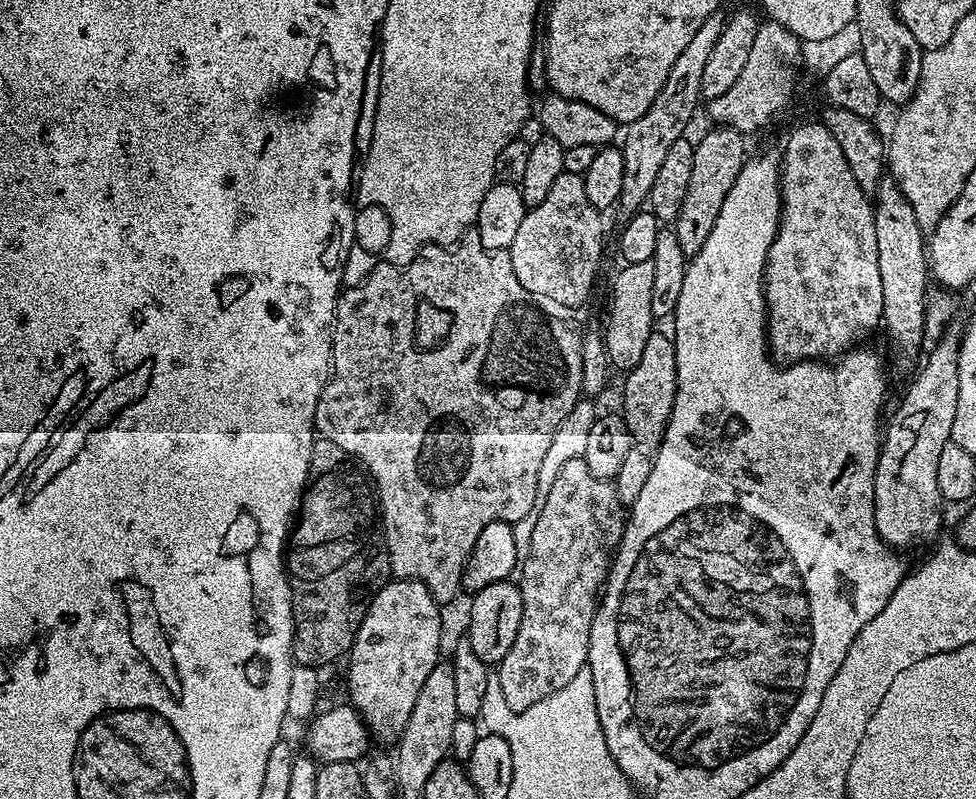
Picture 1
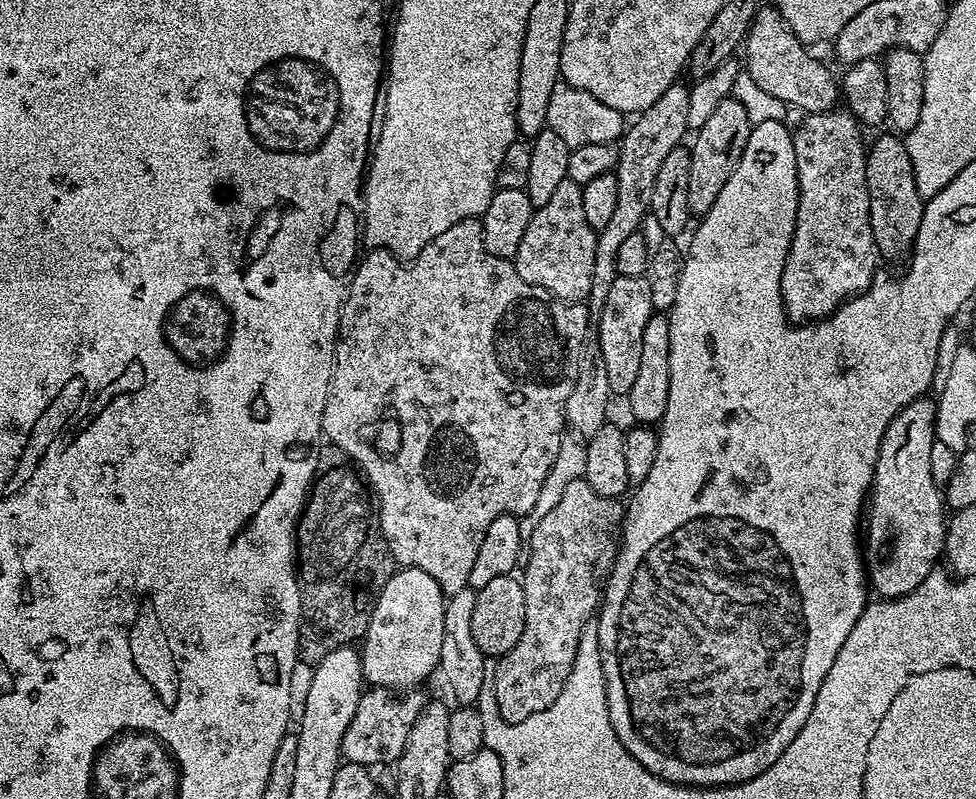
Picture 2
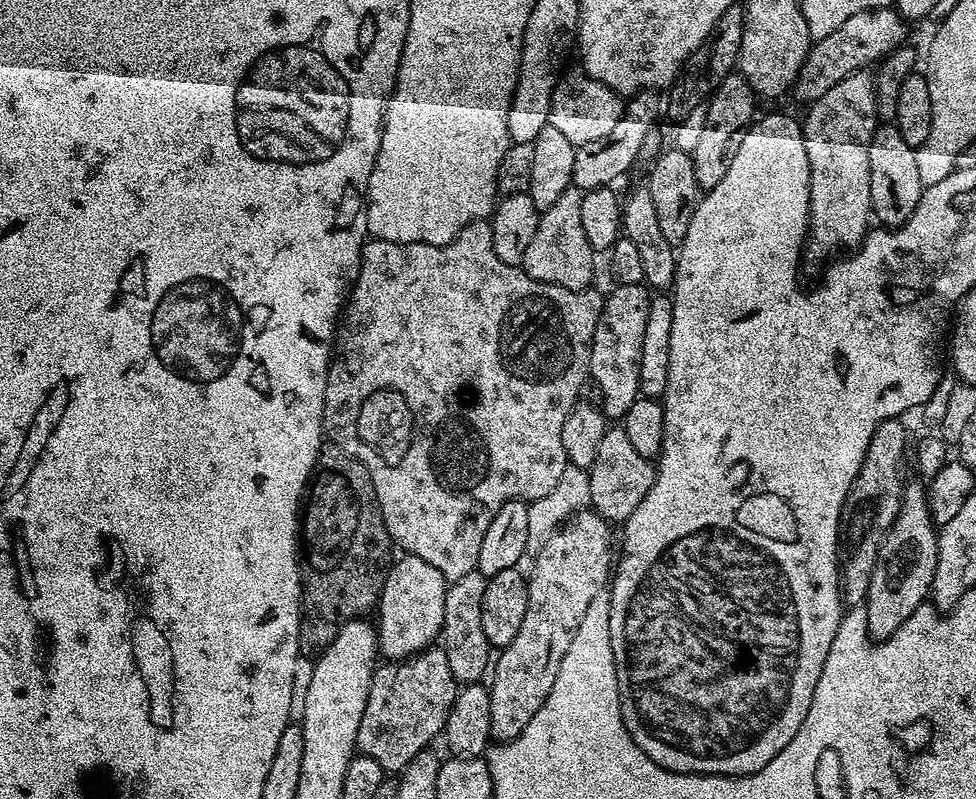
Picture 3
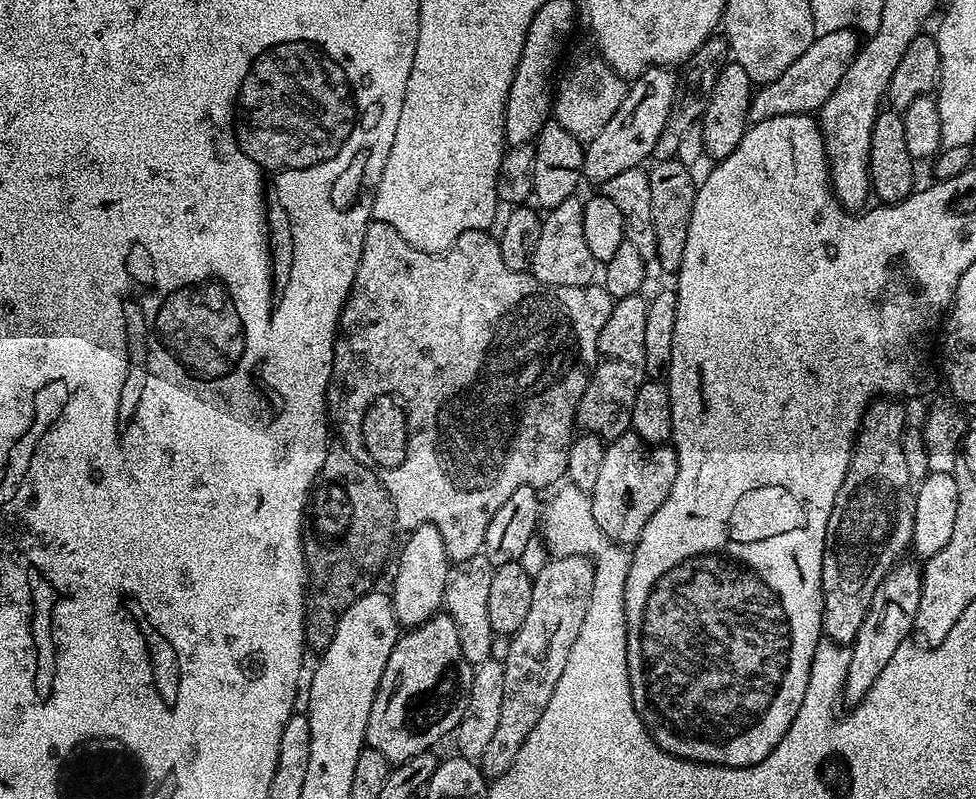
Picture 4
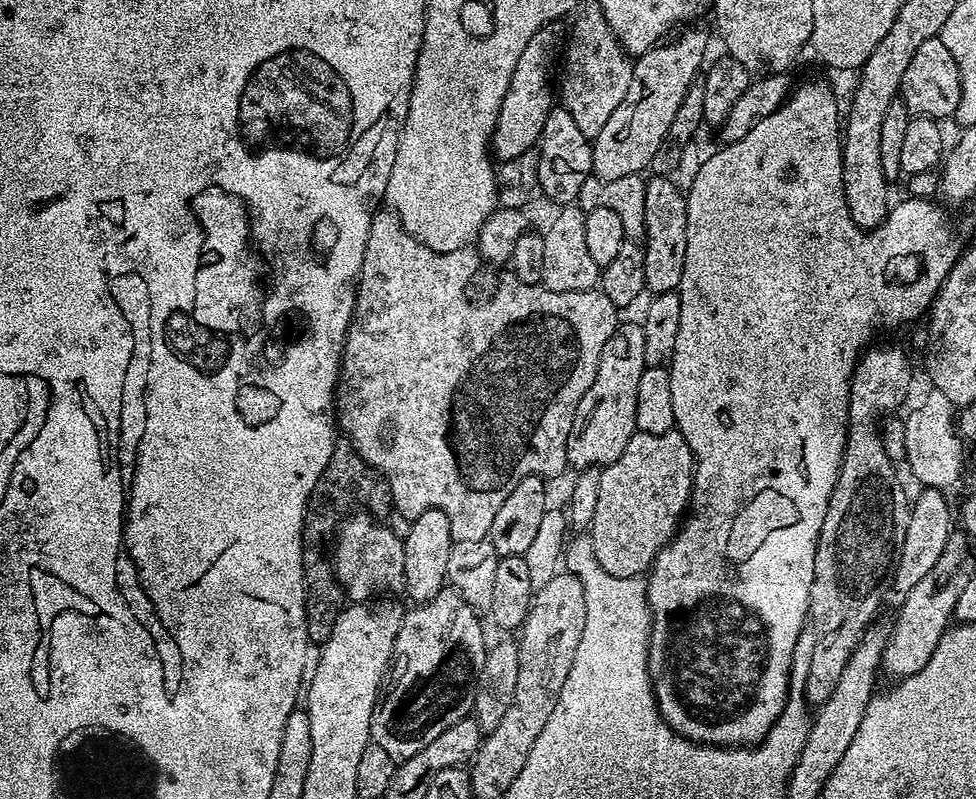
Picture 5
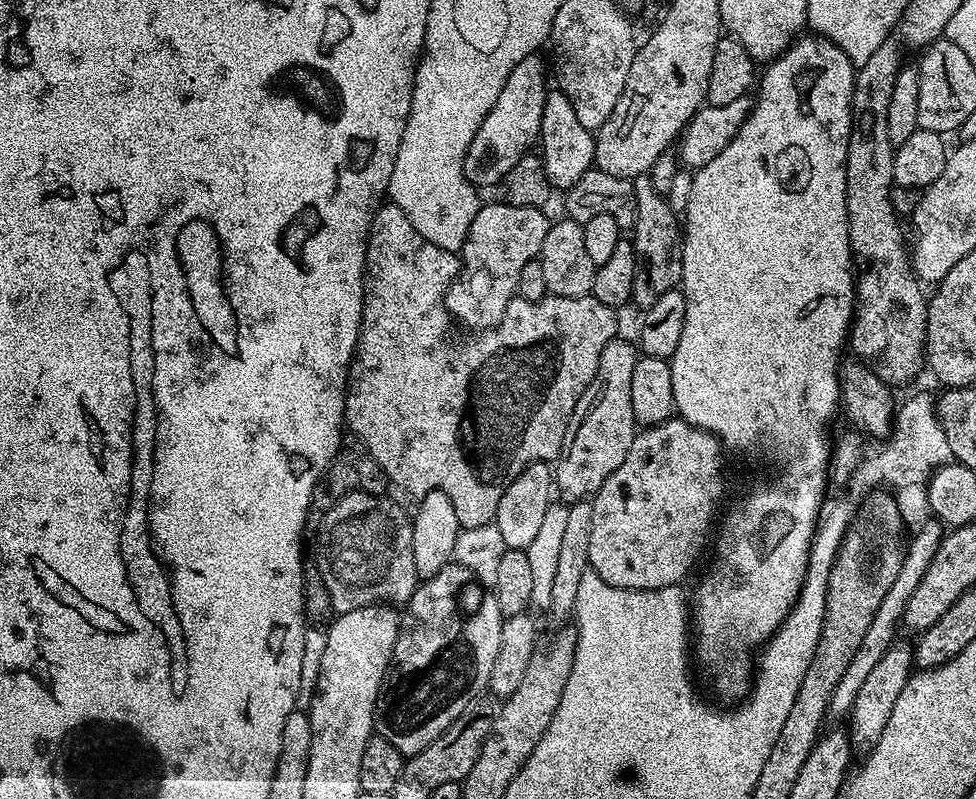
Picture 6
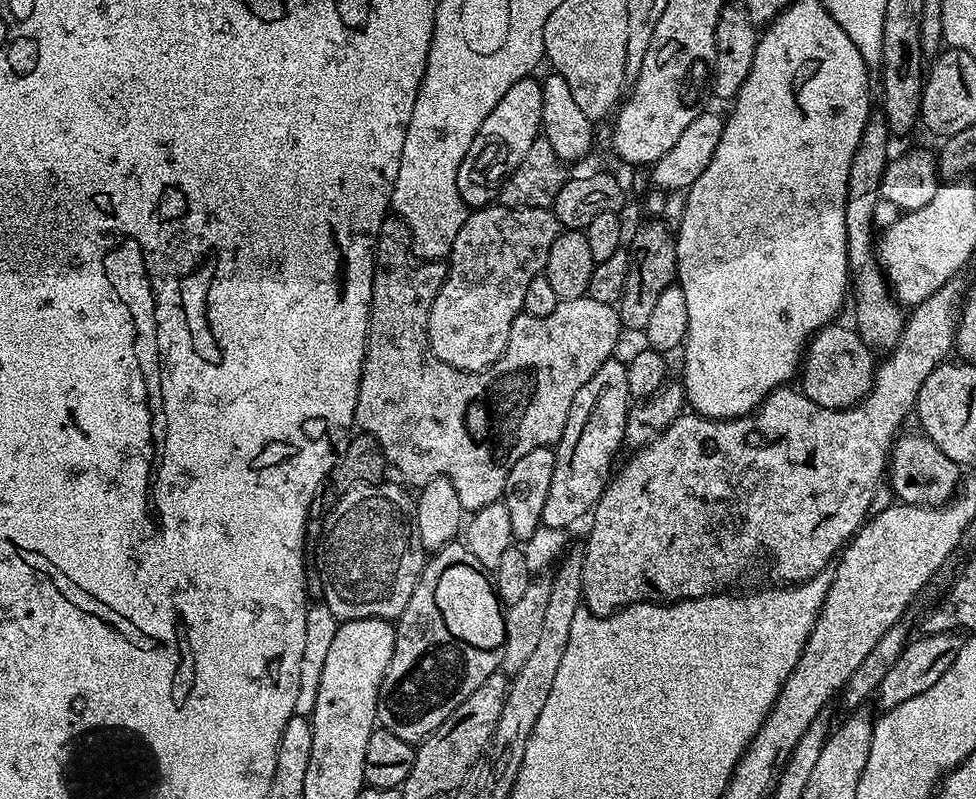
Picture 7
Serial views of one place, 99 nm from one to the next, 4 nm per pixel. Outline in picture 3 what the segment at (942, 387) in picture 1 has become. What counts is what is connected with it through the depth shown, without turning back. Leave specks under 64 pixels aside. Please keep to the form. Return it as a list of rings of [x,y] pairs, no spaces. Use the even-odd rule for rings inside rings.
[[[909,483],[900,499],[900,513],[894,518],[878,558],[874,562],[874,574],[870,574],[868,596],[863,607],[868,615],[868,635],[879,642],[890,638],[918,606],[929,599],[934,582],[934,570],[938,566],[938,526],[932,521],[932,511],[923,487]]]

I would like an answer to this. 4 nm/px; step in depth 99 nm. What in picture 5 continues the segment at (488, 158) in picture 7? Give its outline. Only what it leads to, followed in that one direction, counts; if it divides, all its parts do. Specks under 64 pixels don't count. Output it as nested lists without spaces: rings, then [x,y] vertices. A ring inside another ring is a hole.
[[[555,23],[545,24],[526,42],[522,54],[518,57],[518,66],[514,66],[514,74],[510,78],[510,90],[506,90],[506,98],[502,98],[502,110],[498,110],[498,122],[496,128],[492,131],[490,141],[490,152],[497,161],[503,162],[510,158],[518,158],[518,154],[533,151],[540,143],[542,126],[546,122],[546,114],[554,107],[554,68],[552,72],[552,63],[557,63],[558,49],[562,44],[562,32],[556,29]]]

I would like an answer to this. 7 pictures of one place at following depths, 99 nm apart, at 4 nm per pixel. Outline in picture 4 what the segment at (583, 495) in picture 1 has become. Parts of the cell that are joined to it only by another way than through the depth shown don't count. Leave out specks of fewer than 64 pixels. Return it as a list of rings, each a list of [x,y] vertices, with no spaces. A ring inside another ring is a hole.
[[[558,556],[547,562],[549,564],[540,573],[535,573],[526,622],[512,633],[507,641],[508,653],[502,656],[502,715],[498,718],[498,730],[494,730],[486,750],[478,757],[488,778],[510,770],[514,758],[518,758],[518,750],[522,750],[522,742],[526,742],[530,730],[538,726],[538,718],[542,718],[542,710],[546,710],[546,702],[550,702],[558,678],[562,678],[566,658],[570,658],[578,630],[582,630],[582,621],[586,619],[586,606],[596,573],[592,561],[584,556]]]

